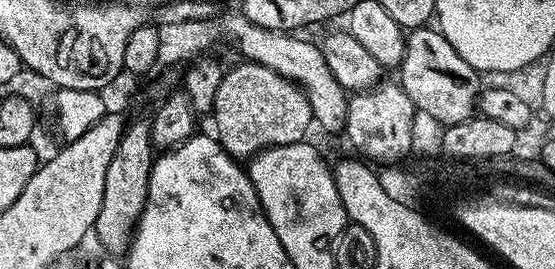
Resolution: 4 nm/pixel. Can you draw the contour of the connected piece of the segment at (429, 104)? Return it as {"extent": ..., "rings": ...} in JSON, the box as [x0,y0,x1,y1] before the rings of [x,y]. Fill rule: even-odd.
{"extent":[398,25,481,125],"rings":[[[432,25],[409,30],[405,45],[404,59],[398,68],[398,83],[409,95],[416,110],[428,113],[441,125],[473,118],[477,114],[481,94],[479,77],[469,63],[458,57],[458,49],[454,49],[444,34]]]}

